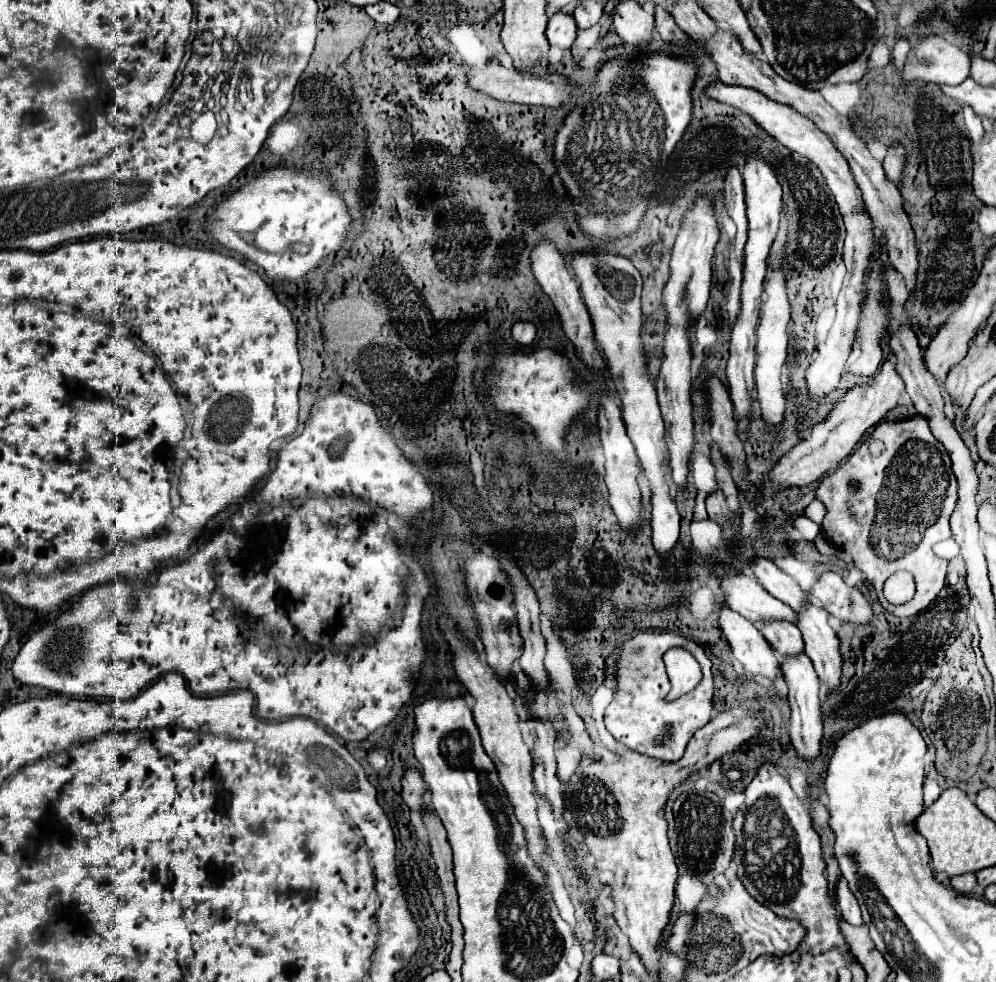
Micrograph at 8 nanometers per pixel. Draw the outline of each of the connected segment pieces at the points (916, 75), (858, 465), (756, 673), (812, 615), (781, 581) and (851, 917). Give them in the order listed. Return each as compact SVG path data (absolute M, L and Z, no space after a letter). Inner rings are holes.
M926 37L904 63L906 81L920 79L938 85L960 85L970 77L972 55L942 37Z
M912 415L874 427L838 469L822 477L816 489L816 499L826 507L822 535L852 555L876 589L880 605L894 617L926 611L944 587L946 563L932 553L932 547L950 537L950 515L958 501L950 465L944 445L930 431L928 417ZM898 569L910 571L916 581L916 595L906 605L890 605L882 597L884 581Z
M720 607L718 629L726 637L734 659L744 667L748 677L776 679L782 675L780 661L774 657L762 633L758 633L758 629L740 613Z
M812 603L810 609L798 613L798 629L804 639L804 651L812 659L818 677L826 681L830 691L834 691L840 683L842 657L838 651L838 637L826 617L828 613Z
M752 559L750 569L756 575L756 579L760 581L760 585L770 595L774 595L782 603L790 605L792 609L800 611L800 607L804 605L804 601L810 599L808 593L802 591L798 587L798 583L790 575L786 575L784 571L780 571L770 559Z
M840 877L836 883L836 905L842 913L842 917L852 923L852 925L862 925L862 915L860 915L860 907L856 897L852 895L852 891L846 885L846 879Z

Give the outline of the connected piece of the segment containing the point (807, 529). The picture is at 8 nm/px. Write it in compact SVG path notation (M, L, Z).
M796 515L796 519L792 519L792 527L800 533L802 539L806 541L814 541L816 535L820 533L820 525L816 525L814 521L810 521L808 517L804 515Z

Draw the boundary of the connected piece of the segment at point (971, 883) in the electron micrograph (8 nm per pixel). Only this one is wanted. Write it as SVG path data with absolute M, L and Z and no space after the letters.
M964 873L964 875L956 875L956 877L952 877L950 879L950 885L956 889L956 891L960 891L960 893L970 893L976 885L978 885L978 881L976 881L976 875L974 873Z

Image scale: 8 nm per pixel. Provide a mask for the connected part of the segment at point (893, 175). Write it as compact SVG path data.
M892 145L888 149L888 155L884 159L884 171L886 171L886 179L890 183L894 183L900 189L902 177L904 177L904 167L906 167L906 147L904 145Z

